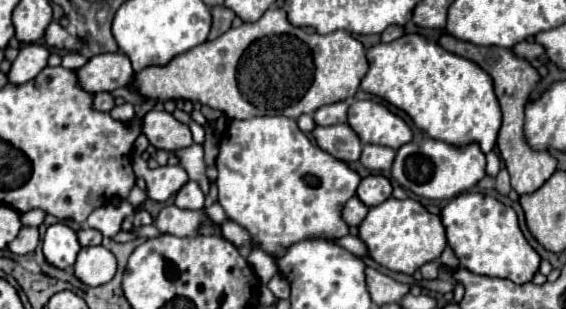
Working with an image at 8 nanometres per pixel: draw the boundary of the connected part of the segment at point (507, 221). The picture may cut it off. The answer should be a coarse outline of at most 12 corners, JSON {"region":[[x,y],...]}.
{"region":[[481,192],[441,212],[473,274],[531,282],[541,256],[511,206]]}

